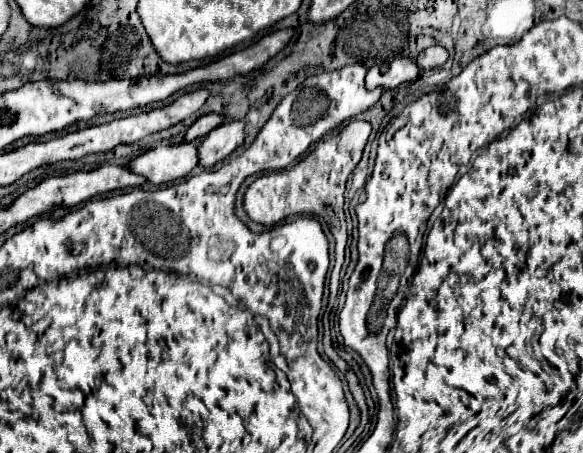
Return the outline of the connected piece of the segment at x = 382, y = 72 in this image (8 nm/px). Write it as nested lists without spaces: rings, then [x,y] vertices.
[[[396,57],[392,59],[388,65],[374,65],[370,67],[366,81],[368,87],[376,87],[376,85],[384,85],[384,89],[396,89],[406,81],[416,79],[420,73],[420,67],[416,65],[416,59],[412,57]]]

